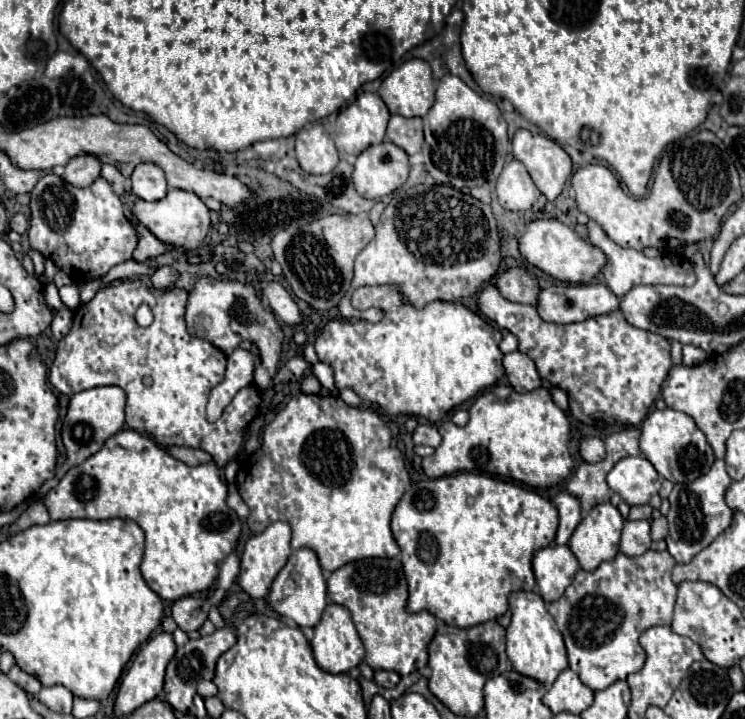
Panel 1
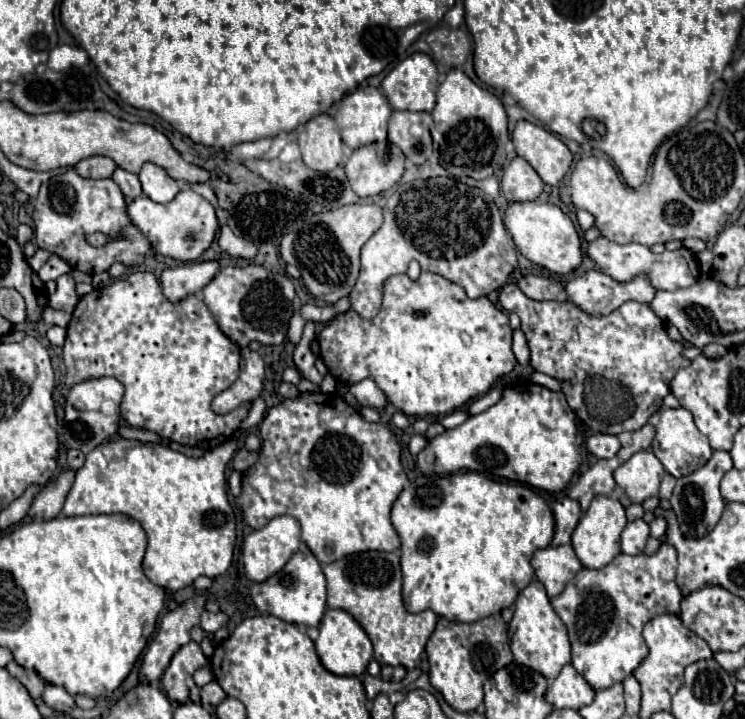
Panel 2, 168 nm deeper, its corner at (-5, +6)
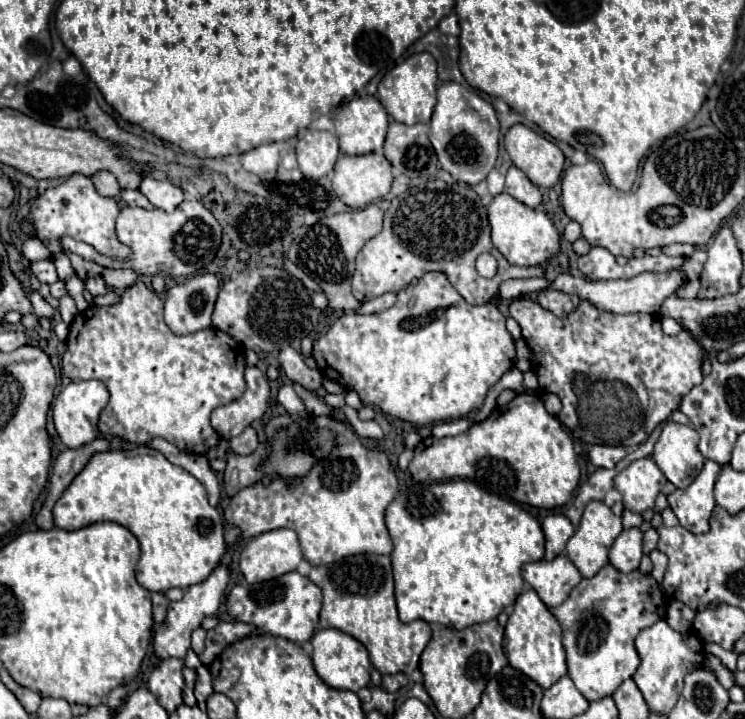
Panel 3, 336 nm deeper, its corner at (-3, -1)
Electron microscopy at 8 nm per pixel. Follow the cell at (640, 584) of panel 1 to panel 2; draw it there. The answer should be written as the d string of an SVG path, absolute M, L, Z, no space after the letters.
M664 542L654 556L638 554L618 554L610 564L600 570L582 568L574 580L564 588L564 592L552 598L552 606L560 620L568 628L568 638L572 644L572 666L586 678L594 690L610 688L624 678L628 678L648 654L648 646L642 638L642 626L660 614L678 614L682 594L674 582L676 578L676 550Z

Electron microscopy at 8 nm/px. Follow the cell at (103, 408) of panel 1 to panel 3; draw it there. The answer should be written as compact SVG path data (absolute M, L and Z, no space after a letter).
M98 379L72 381L62 389L62 393L56 397L56 403L54 403L54 423L56 423L56 431L62 439L62 443L66 447L78 449L96 439L98 419L100 419L102 409L108 405L108 399L110 399L108 389Z

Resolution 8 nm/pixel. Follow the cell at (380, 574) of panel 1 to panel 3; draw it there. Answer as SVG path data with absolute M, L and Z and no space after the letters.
M352 555L344 559L344 565L314 567L308 575L324 595L320 625L324 629L340 629L360 643L370 653L372 665L382 673L404 673L410 675L418 669L418 659L432 637L432 629L426 621L418 619L412 623L402 623L396 613L394 599L394 577L388 555Z

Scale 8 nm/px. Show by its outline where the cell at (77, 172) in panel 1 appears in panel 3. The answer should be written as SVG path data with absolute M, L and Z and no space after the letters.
M98 171L90 179L100 195L104 195L104 197L118 197L120 195L120 185L110 171Z

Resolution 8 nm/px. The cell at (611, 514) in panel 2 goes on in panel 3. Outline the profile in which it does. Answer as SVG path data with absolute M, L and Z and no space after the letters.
M602 501L588 503L588 507L584 509L584 515L582 515L582 525L578 525L576 533L568 539L568 545L566 545L568 557L572 559L576 569L582 573L582 577L596 575L610 561L608 559L610 547L620 533L622 533L622 519L616 517L606 503L602 503Z

